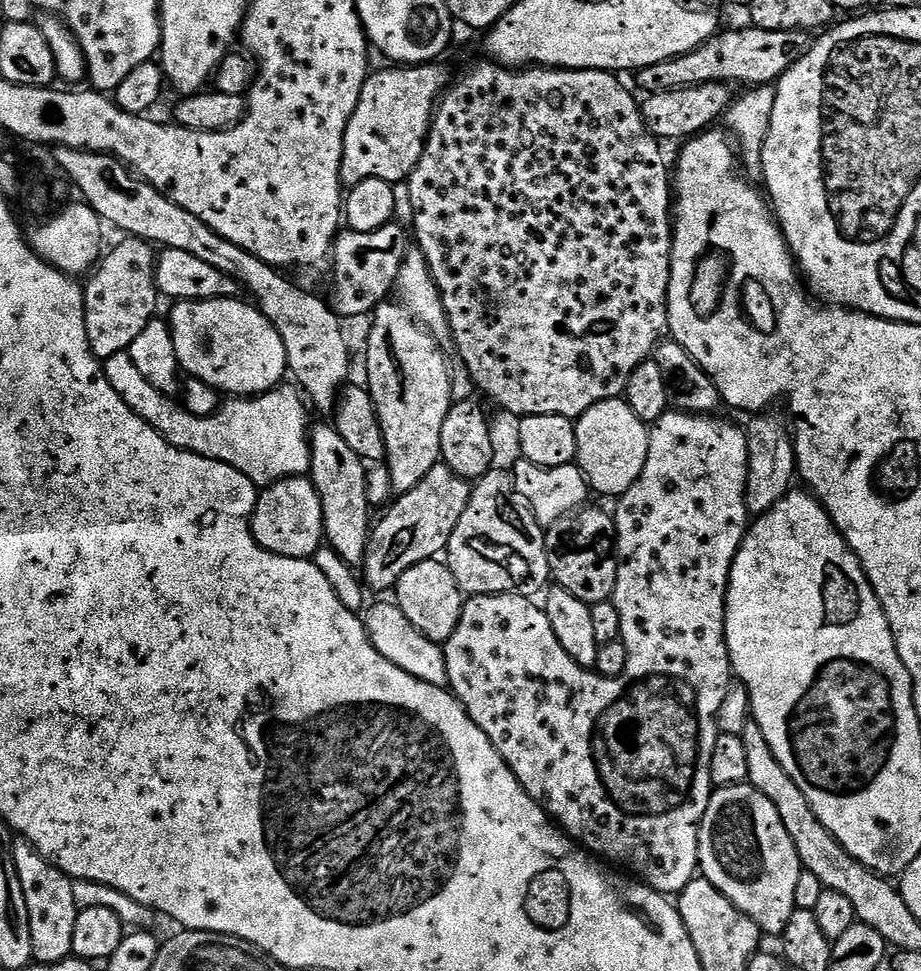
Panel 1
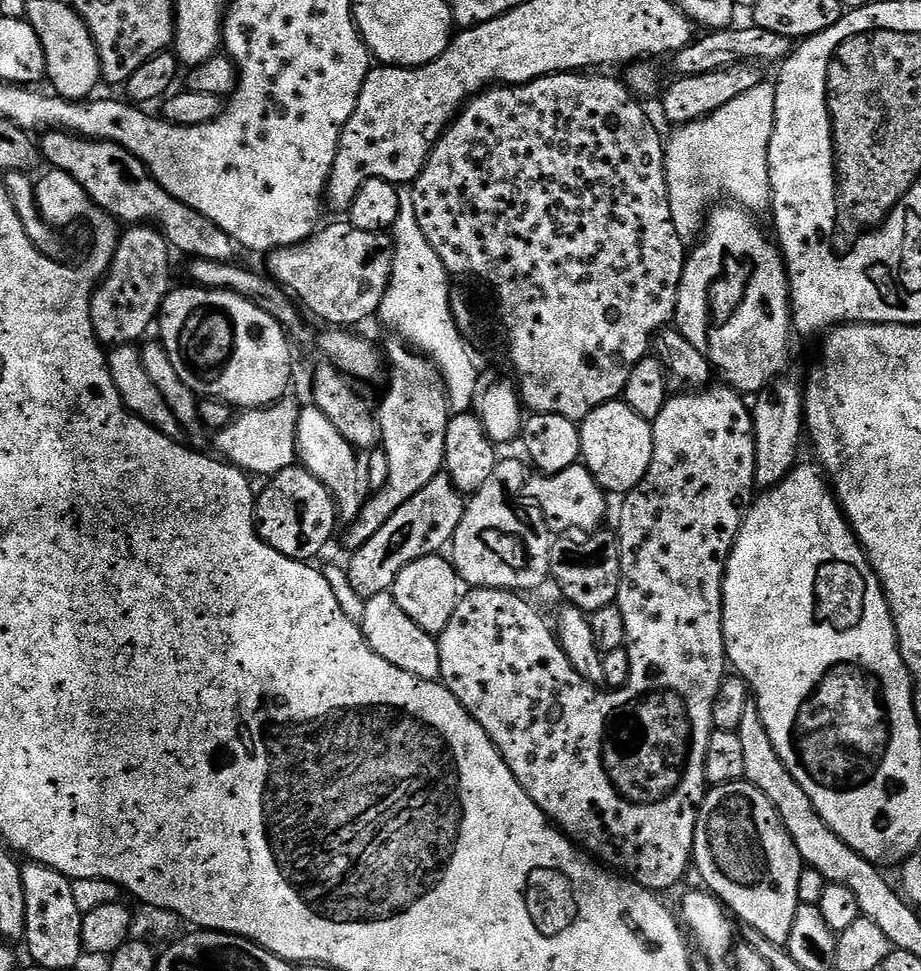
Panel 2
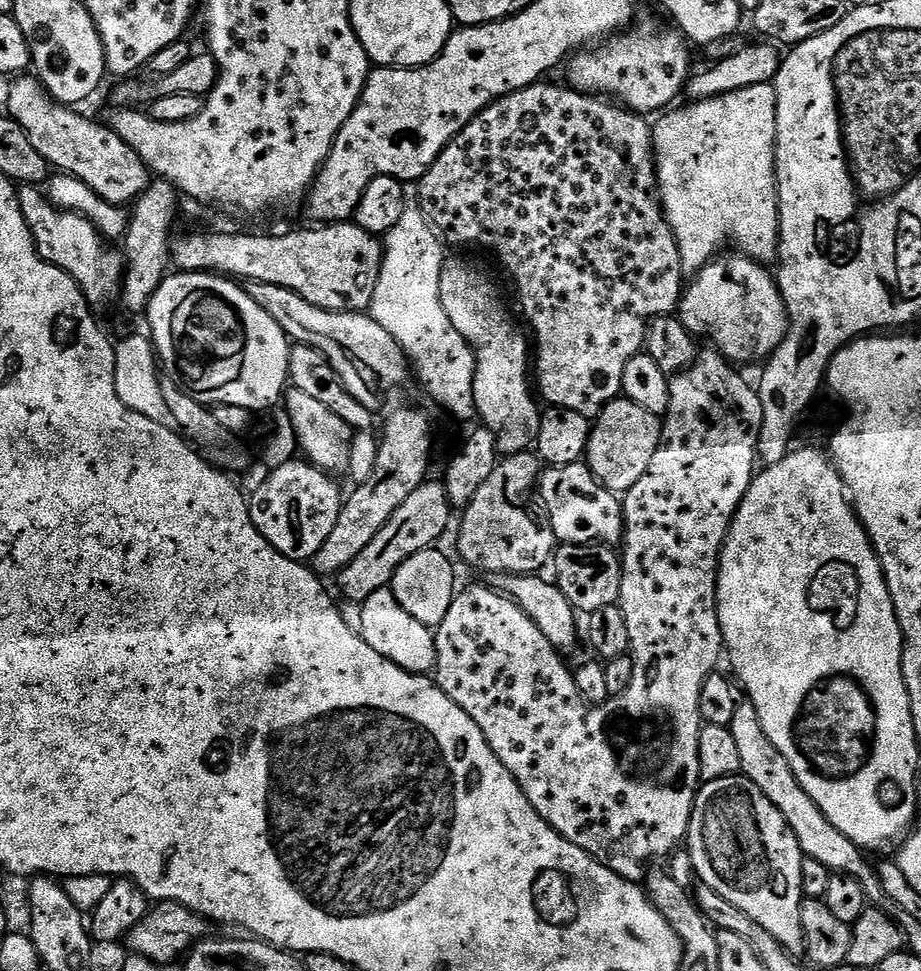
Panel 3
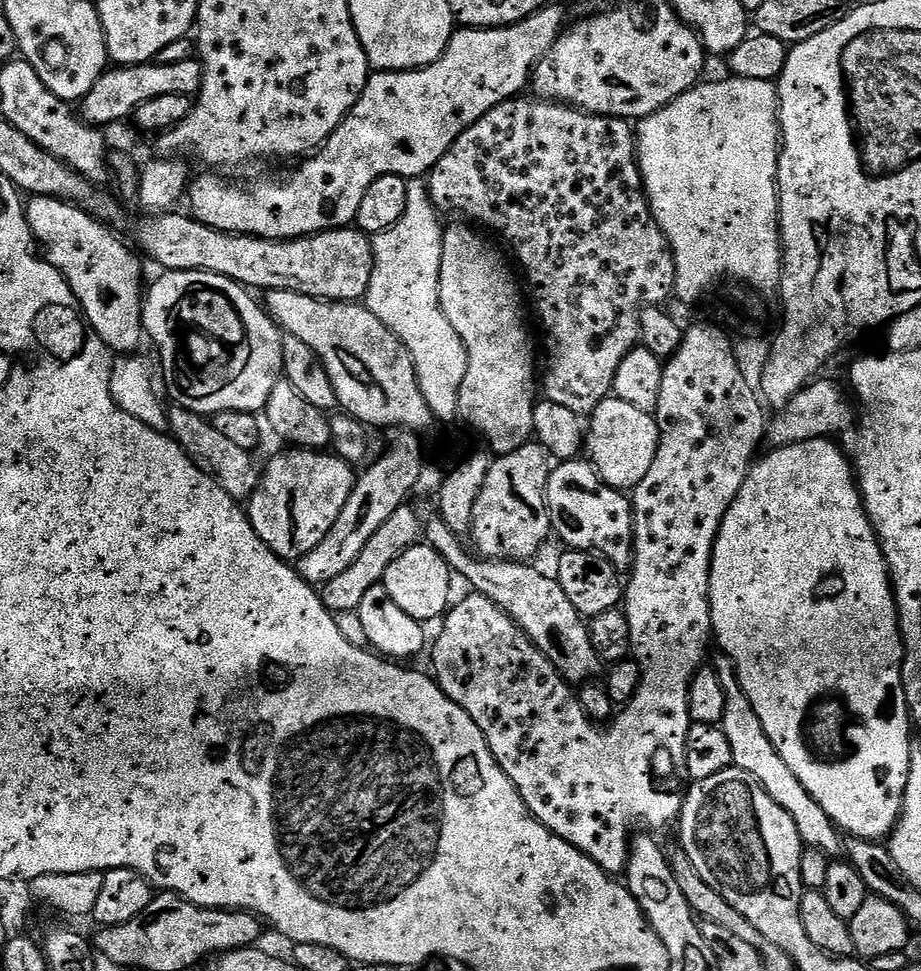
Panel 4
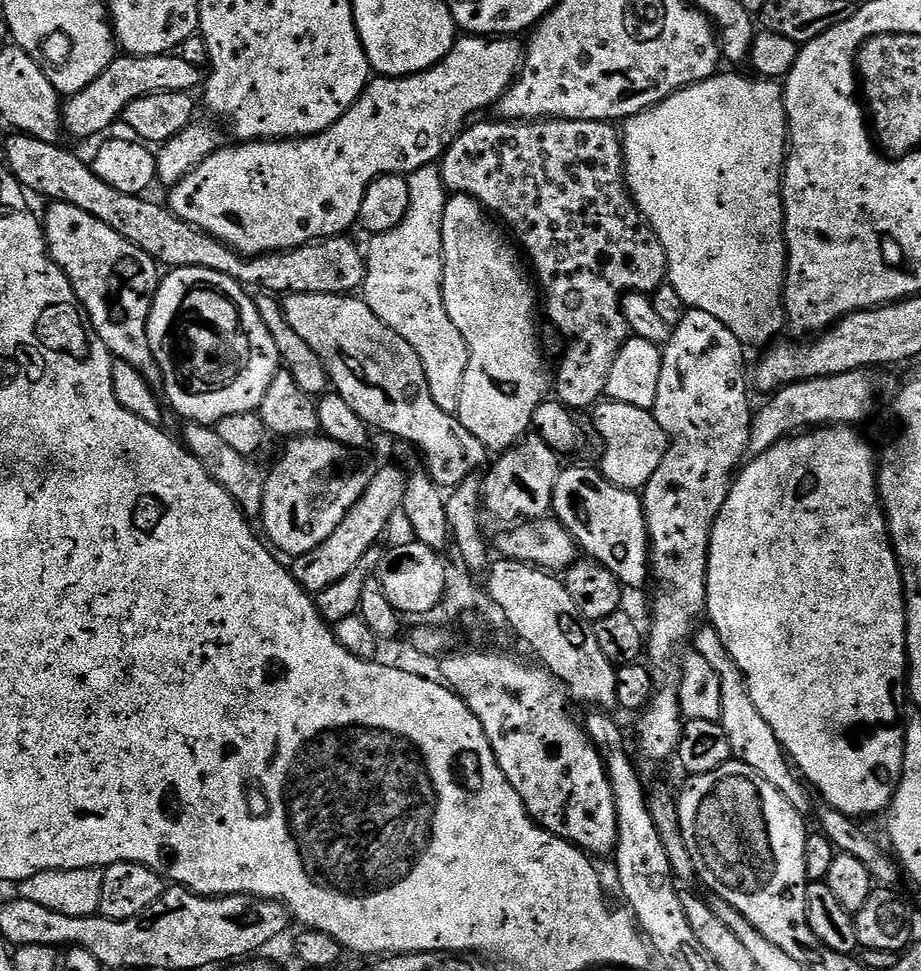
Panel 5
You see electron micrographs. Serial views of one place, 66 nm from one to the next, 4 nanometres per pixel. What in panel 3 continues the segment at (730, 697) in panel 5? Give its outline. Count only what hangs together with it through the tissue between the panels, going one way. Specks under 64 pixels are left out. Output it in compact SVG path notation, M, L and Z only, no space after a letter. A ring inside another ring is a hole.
M737 706L730 727L741 756L741 773L750 782L754 782L754 786L758 786L758 790L762 790L762 794L766 794L766 798L770 798L770 802L774 802L774 806L778 806L778 810L786 818L790 830L794 830L794 838L798 838L798 846L803 850L805 857L809 860L822 862L822 866L826 866L834 874L853 876L855 880L860 881L869 901L883 901L885 895L880 880L876 877L875 867L864 861L865 853L861 848L853 840L846 838L846 834L842 834L842 830L833 826L826 818L826 814L822 814L822 810L814 802L814 798L810 798L810 794L806 794L806 790L802 790L794 770L790 770L790 762L786 762L786 758L782 758L778 746L774 746L774 742L770 742L770 738L766 738L766 730L762 730L758 710L751 706L745 706L745 708Z

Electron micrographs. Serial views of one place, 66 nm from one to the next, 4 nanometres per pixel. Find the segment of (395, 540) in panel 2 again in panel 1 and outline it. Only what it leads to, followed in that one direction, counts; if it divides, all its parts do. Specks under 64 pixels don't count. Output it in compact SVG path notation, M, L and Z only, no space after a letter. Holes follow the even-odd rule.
M441 462L418 482L410 491L397 495L396 505L381 518L375 521L374 527L370 532L368 542L368 555L362 565L362 580L369 589L376 592L384 592L395 589L396 583L410 570L410 566L418 566L418 562L423 560L437 559L447 549L450 542L450 534L454 534L454 526L458 526L458 518L466 514L466 506L472 497L473 485L467 480L463 480L458 474L454 474L448 469L448 465Z

